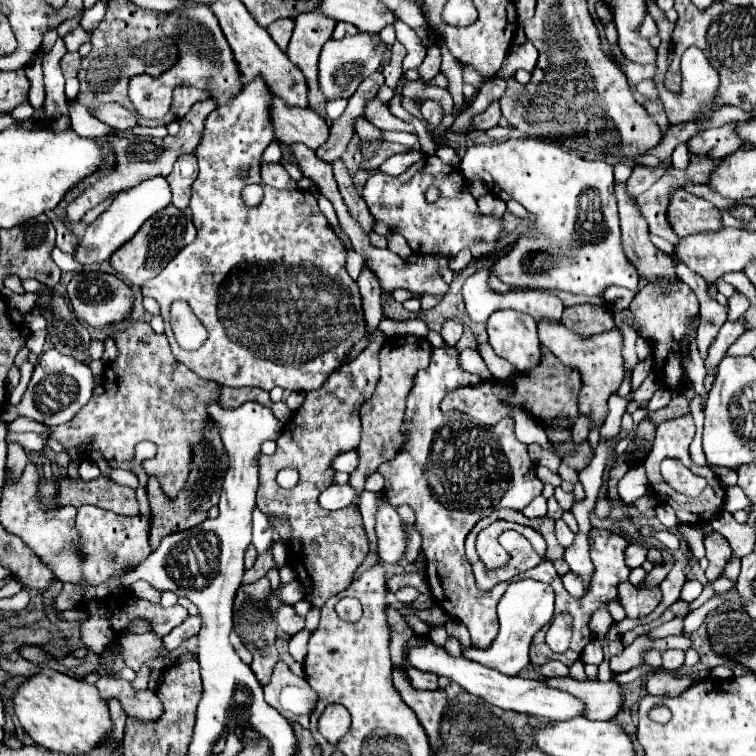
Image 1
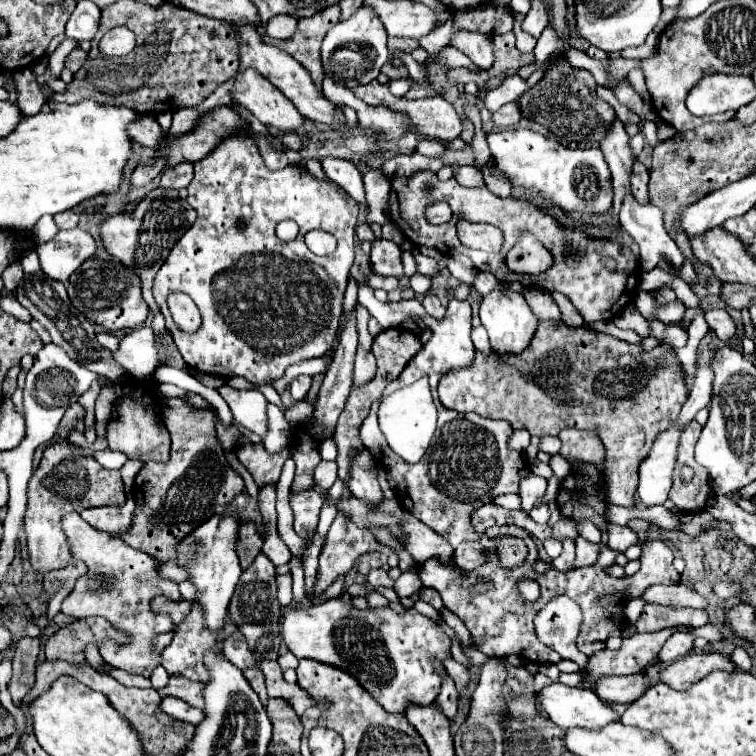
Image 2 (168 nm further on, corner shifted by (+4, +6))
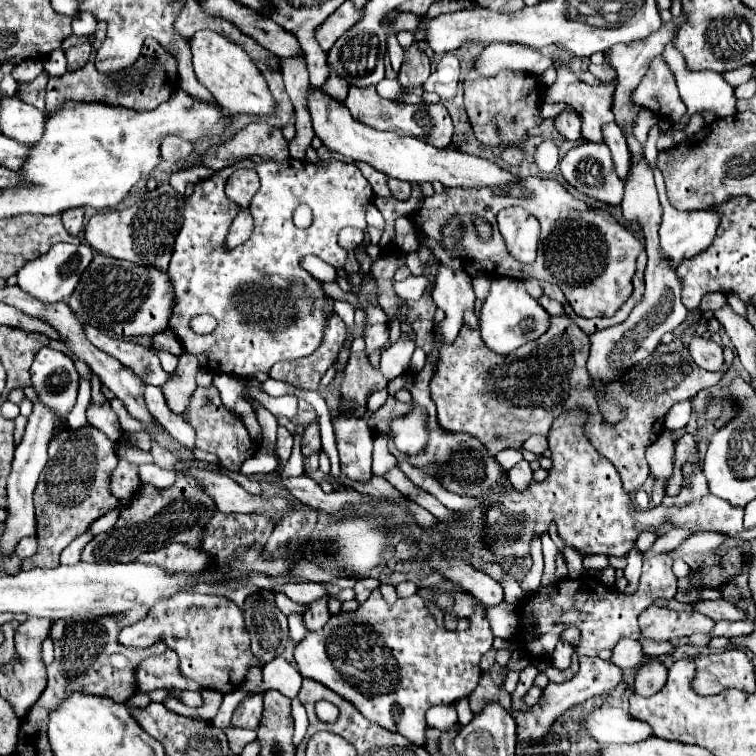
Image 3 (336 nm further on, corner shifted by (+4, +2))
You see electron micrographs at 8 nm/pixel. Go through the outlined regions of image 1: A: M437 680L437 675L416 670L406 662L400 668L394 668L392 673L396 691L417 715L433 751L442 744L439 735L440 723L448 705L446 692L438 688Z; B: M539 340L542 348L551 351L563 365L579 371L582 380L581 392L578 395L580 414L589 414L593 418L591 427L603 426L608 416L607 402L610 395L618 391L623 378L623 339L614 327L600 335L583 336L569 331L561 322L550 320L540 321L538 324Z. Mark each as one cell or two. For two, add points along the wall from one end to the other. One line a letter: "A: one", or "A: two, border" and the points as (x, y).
A: two, border (400, 668), (406, 673), (406, 677), (414, 687), (420, 689), (437, 688)
B: one

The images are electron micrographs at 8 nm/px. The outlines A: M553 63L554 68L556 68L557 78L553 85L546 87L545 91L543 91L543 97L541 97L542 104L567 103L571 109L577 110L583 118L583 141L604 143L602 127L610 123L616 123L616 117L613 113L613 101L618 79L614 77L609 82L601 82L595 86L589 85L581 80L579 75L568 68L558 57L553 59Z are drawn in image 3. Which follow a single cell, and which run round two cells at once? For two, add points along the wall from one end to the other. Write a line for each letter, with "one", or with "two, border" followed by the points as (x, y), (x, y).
A: one

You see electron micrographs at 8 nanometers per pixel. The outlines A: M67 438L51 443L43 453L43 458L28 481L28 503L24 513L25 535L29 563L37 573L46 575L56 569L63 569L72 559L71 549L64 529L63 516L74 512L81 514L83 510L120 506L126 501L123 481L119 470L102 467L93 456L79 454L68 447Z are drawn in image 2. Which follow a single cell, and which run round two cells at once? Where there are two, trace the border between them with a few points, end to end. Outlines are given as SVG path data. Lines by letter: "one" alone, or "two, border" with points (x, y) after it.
A: one

